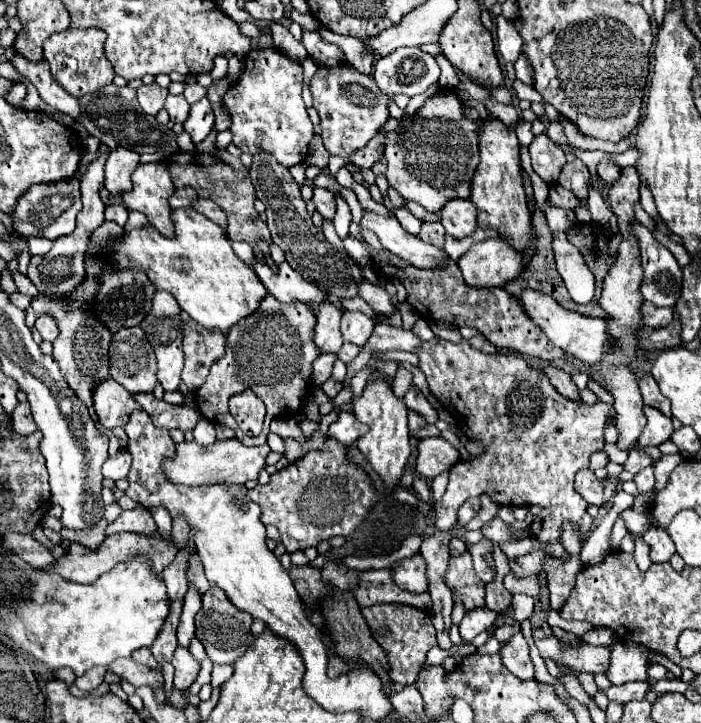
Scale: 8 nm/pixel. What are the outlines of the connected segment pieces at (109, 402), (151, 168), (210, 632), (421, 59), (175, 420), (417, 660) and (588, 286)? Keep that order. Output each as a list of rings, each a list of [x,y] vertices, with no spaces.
[[[112,378],[100,382],[100,386],[96,386],[94,390],[94,410],[106,430],[124,426],[130,414],[138,408],[140,406],[136,406],[132,394]]]
[[[140,164],[132,174],[134,188],[132,192],[124,194],[122,200],[128,206],[128,210],[142,212],[148,222],[166,238],[174,238],[174,222],[172,222],[172,208],[168,204],[170,196],[176,192],[176,186],[172,184],[172,178],[168,174],[168,168],[164,164]]]
[[[210,588],[210,592],[202,598],[202,608],[196,614],[196,638],[204,644],[208,658],[214,664],[234,664],[246,650],[252,646],[254,636],[250,632],[252,616],[236,610],[232,602],[228,602],[226,594],[220,588]]]
[[[400,48],[374,64],[374,78],[384,94],[416,96],[438,82],[440,66],[422,48]]]
[[[134,394],[136,402],[148,412],[154,426],[166,428],[166,430],[192,430],[196,422],[202,418],[202,414],[194,406],[170,406],[162,400],[156,400],[154,394]]]
[[[376,604],[370,608],[362,608],[362,614],[370,626],[372,638],[384,648],[388,658],[388,676],[394,684],[414,684],[424,662],[426,652],[436,646],[436,630],[432,626],[430,614],[424,610],[416,610],[414,606],[400,604]]]
[[[554,232],[554,254],[570,298],[578,304],[588,304],[594,296],[594,276],[584,264],[578,248],[566,240],[564,232]]]

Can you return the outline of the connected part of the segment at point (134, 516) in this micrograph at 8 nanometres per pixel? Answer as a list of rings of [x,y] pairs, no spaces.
[[[138,506],[134,510],[126,510],[122,512],[112,524],[108,524],[106,534],[118,534],[118,532],[138,532],[138,534],[154,534],[156,532],[156,524],[154,518],[150,514],[148,508]]]

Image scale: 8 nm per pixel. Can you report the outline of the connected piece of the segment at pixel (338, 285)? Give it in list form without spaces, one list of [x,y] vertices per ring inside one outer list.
[[[256,154],[252,160],[254,162],[250,176],[256,186],[258,198],[266,204],[266,224],[270,228],[272,240],[284,250],[286,262],[326,294],[336,294],[338,298],[356,298],[358,284],[364,278],[362,270],[344,250],[332,246],[318,226],[314,226],[312,216],[306,210],[306,202],[300,194],[300,186],[296,184],[288,168],[280,166],[270,154]]]

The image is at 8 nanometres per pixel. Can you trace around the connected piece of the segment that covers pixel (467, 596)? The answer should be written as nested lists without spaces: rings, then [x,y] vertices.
[[[470,552],[448,560],[444,582],[452,592],[458,592],[466,612],[484,606],[484,582],[474,572]]]

